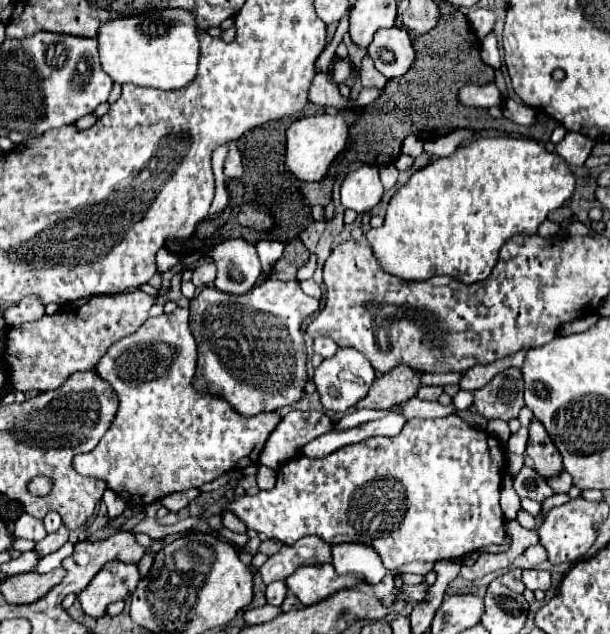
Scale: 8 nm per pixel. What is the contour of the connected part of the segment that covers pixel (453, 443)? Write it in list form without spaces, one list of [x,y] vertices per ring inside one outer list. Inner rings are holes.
[[[449,415],[443,419],[411,419],[405,423],[403,431],[395,437],[371,437],[363,443],[341,447],[341,451],[335,451],[333,455],[325,459],[309,459],[305,455],[295,455],[277,471],[277,483],[269,491],[259,491],[257,495],[249,497],[243,495],[239,499],[233,499],[227,503],[223,511],[231,511],[237,515],[249,529],[255,529],[257,533],[267,535],[269,539],[277,539],[285,545],[293,545],[305,535],[321,535],[321,539],[329,539],[329,543],[371,543],[377,553],[381,555],[383,565],[389,571],[395,571],[411,561],[441,561],[441,559],[461,559],[471,551],[477,551],[485,545],[501,545],[505,539],[505,517],[499,507],[499,489],[501,489],[501,465],[505,465],[505,455],[497,439],[487,435],[481,429],[469,427],[465,421],[461,421],[457,415]]]

